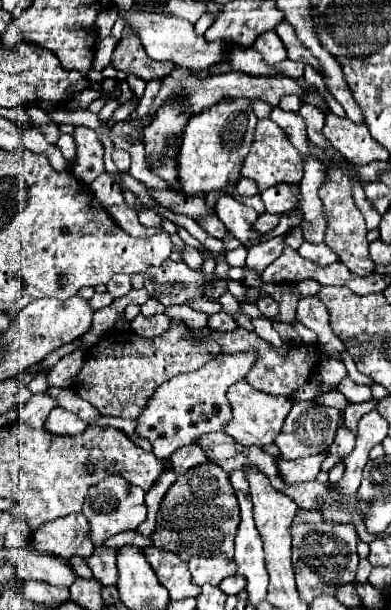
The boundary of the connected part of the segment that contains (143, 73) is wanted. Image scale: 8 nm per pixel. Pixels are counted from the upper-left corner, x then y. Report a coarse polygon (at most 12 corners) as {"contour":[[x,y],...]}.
{"contour":[[127,32],[111,66],[145,82],[161,80],[173,64],[155,62],[135,32]]}

